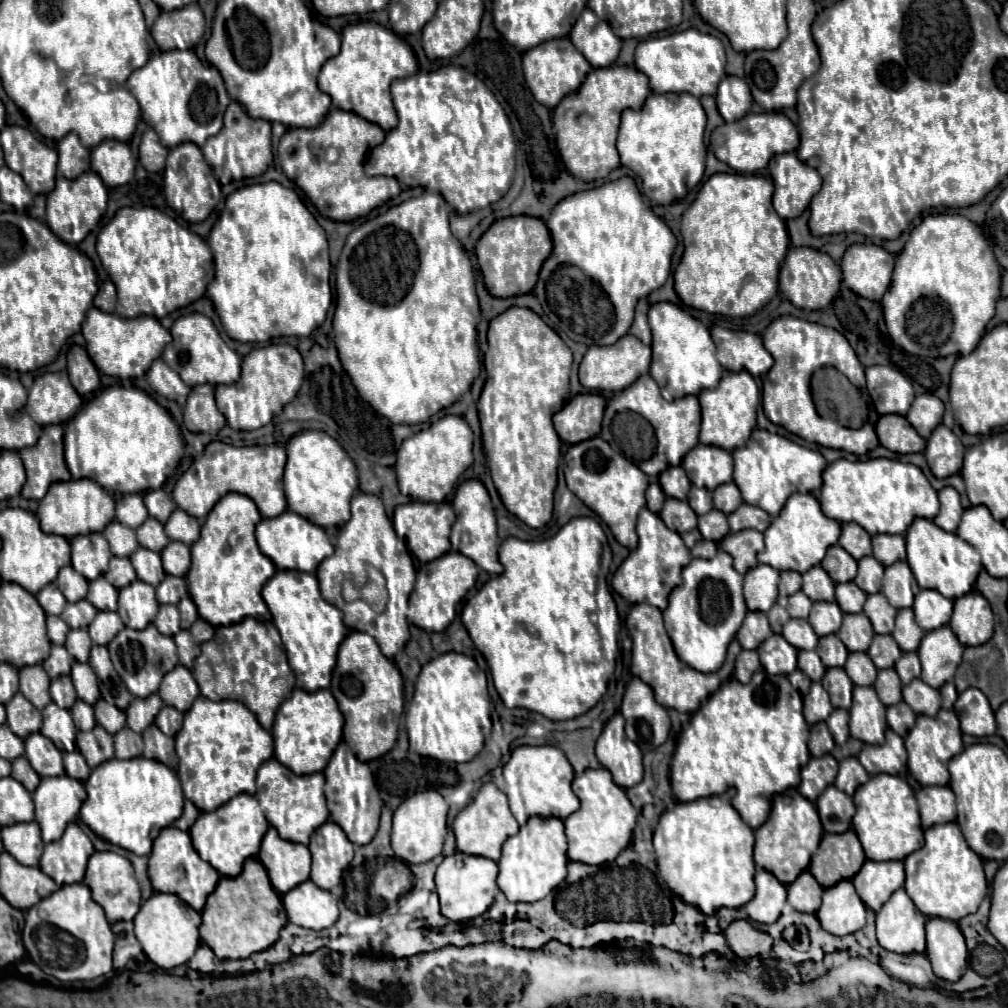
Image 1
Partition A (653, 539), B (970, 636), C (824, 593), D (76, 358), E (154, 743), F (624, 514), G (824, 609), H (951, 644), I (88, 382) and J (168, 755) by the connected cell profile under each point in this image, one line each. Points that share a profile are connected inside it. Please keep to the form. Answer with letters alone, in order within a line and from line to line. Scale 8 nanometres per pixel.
A
B
C
D I
E J
F
G
H

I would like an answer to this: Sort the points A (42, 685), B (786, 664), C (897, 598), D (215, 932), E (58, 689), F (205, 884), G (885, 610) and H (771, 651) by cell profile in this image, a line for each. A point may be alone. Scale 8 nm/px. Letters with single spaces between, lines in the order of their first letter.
A
B H
C
D
E
F
G

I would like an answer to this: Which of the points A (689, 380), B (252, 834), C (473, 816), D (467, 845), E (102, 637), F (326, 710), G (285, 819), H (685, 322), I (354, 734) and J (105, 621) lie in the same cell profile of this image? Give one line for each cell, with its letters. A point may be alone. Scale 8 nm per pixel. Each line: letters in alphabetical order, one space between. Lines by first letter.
A H
B
C D
E J
F
G
I

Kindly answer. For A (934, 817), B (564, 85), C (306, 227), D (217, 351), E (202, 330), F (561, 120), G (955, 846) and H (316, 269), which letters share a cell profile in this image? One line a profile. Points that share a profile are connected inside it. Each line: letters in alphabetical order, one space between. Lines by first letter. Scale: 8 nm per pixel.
A
B
C H
D E
F
G

